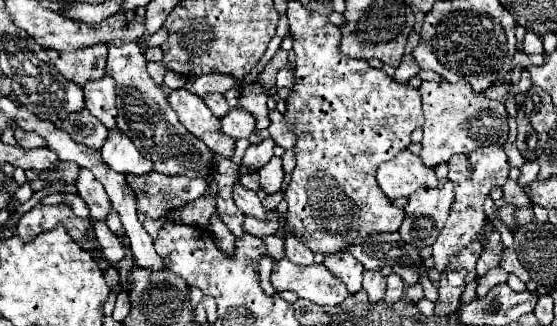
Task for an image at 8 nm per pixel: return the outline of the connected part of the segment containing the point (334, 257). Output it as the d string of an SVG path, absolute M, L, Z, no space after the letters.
M348 252L328 254L328 256L324 256L324 266L346 284L350 294L356 294L362 288L364 268L352 254L348 254Z

